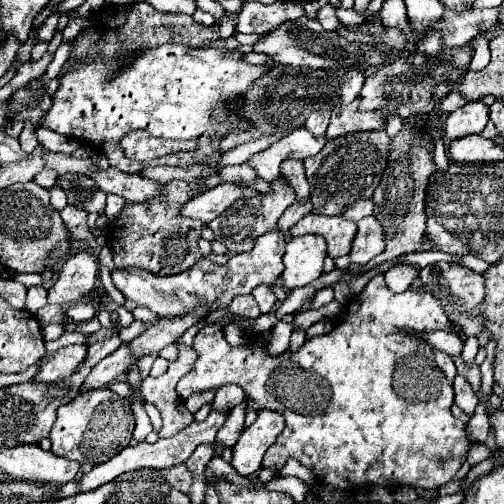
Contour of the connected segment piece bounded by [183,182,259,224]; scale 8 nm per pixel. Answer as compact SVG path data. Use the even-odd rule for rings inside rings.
M223 182L213 190L207 190L193 200L189 200L183 208L183 216L201 220L209 224L213 218L223 214L227 208L231 208L239 198L251 198L257 196L259 192L235 182Z

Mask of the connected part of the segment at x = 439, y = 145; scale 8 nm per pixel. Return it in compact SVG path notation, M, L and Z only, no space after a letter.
M442 139L434 141L434 161L438 170L447 170L451 164L447 156L446 148Z

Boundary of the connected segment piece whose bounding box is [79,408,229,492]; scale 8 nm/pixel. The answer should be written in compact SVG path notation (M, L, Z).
M229 408L227 410L211 410L211 414L207 416L207 420L203 422L191 422L187 428L183 428L181 432L177 432L175 436L171 438L159 438L155 444L147 444L147 442L139 442L137 446L127 446L125 450L121 450L121 454L117 454L115 458L111 458L109 462L105 464L99 464L95 466L91 472L87 472L79 484L81 492L87 492L87 490L93 490L93 488L99 488L107 482L111 482L113 478L117 478L119 474L123 472L131 472L131 470L139 470L139 468L171 468L171 466L177 466L177 464L183 464L187 462L187 458L193 454L193 450L199 446L199 444L213 444L215 442L215 436L219 432L219 428L223 426L225 418L229 414Z

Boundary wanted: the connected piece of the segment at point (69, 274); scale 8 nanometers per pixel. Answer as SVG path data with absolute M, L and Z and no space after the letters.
M75 254L71 256L57 278L57 282L49 290L49 304L59 304L59 306L71 306L79 300L83 300L95 286L97 280L97 260L87 254Z

